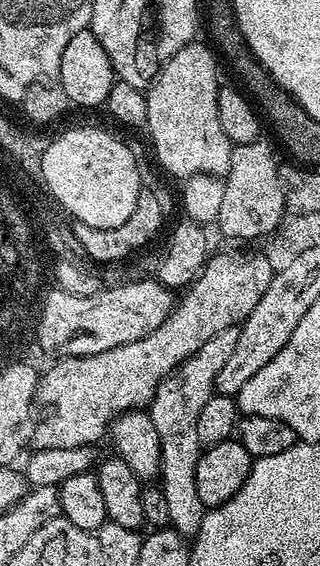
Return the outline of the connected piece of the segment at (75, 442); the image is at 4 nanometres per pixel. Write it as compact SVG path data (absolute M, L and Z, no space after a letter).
M220 252L209 255L200 275L188 285L184 296L179 297L172 313L146 338L138 338L138 342L126 342L122 346L114 346L114 350L102 350L97 356L66 356L55 361L56 365L38 380L38 400L48 407L48 413L39 417L32 429L31 443L36 448L73 448L74 446L99 445L99 440L109 435L112 421L124 412L143 409L151 405L158 386L186 358L193 356L202 345L210 342L214 334L222 334L222 330L230 330L248 319L250 310L258 306L262 294L270 287L274 264L271 264L260 252Z

